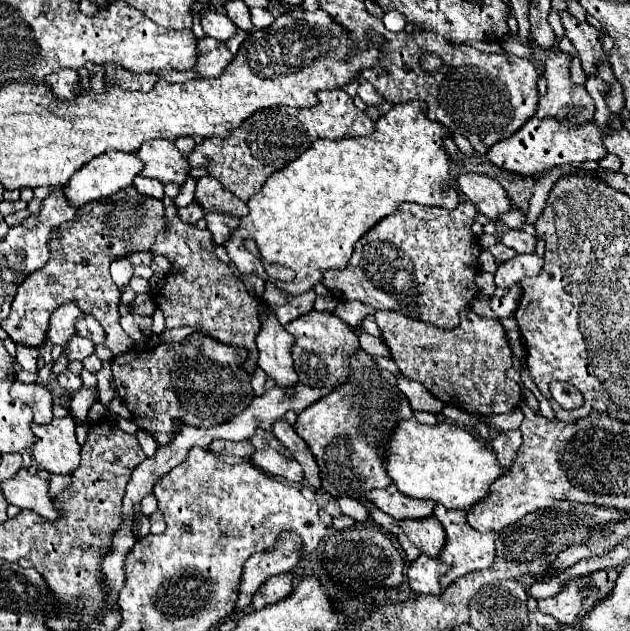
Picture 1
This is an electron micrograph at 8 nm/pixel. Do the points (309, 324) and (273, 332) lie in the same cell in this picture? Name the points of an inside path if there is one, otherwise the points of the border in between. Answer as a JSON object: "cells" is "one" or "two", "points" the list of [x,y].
{"cells":"two","points":[[285,326],[286,331],[295,337],[291,356],[299,382]]}

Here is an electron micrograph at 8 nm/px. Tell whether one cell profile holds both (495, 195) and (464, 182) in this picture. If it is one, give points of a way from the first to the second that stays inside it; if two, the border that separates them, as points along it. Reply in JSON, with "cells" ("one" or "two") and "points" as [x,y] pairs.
{"cells":"one","points":[[480,191]]}

